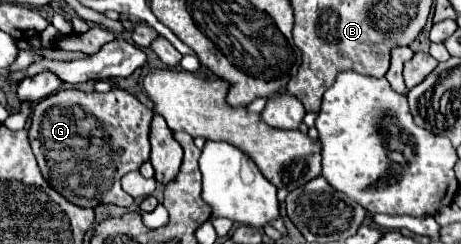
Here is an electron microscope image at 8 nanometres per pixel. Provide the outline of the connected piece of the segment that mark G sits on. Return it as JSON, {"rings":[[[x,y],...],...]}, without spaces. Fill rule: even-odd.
{"rings":[[[113,87],[107,93],[59,91],[35,103],[29,127],[29,143],[47,183],[73,205],[93,209],[101,203],[115,203],[121,207],[129,207],[133,203],[133,197],[123,191],[121,177],[129,171],[137,171],[149,159],[151,121],[153,111],[141,105],[137,97],[119,87]],[[117,147],[123,147],[125,153],[117,155]]]}

